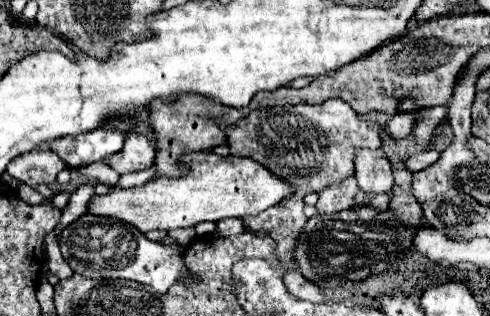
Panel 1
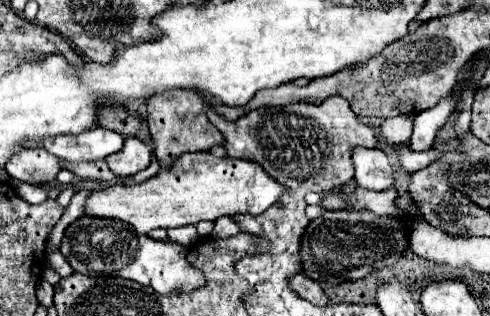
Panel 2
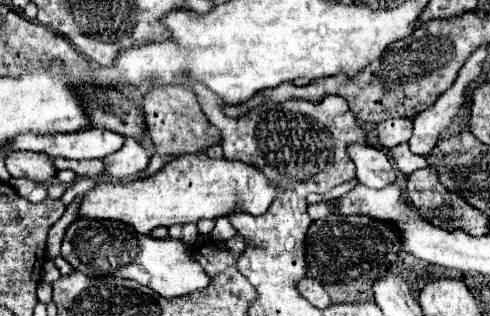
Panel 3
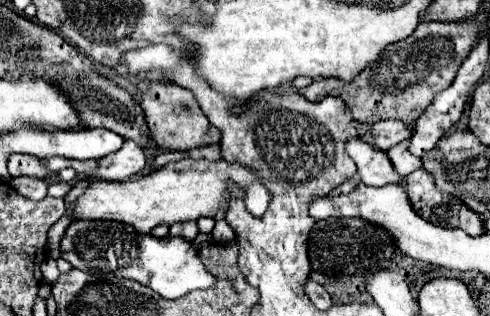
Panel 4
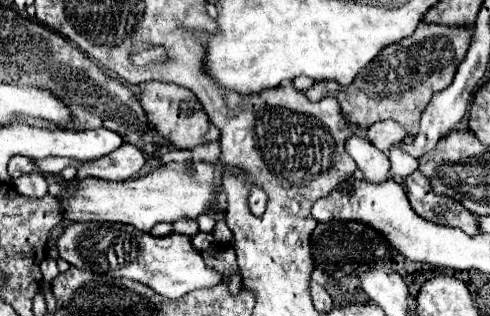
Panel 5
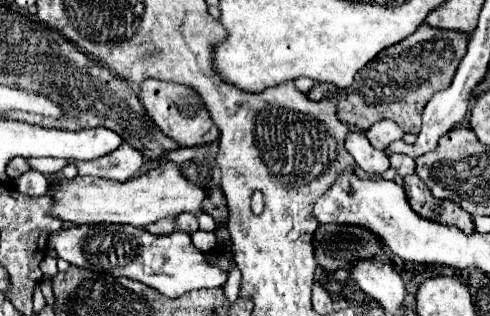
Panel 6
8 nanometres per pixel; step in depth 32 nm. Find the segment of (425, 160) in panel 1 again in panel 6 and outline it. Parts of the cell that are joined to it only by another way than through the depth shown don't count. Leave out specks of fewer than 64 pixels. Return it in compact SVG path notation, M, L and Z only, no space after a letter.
M394 152L394 154L390 156L390 170L384 174L384 178L390 180L390 178L394 178L396 174L408 176L408 174L412 174L412 172L416 172L416 162L414 162L414 158Z

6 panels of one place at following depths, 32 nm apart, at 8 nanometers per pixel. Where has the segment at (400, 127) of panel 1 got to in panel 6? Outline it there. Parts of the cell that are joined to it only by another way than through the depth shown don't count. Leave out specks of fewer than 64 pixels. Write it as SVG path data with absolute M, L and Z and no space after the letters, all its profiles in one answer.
M380 120L376 122L368 132L366 132L368 140L374 144L374 148L378 150L386 150L390 142L400 140L404 136L404 130L394 122L394 120Z

